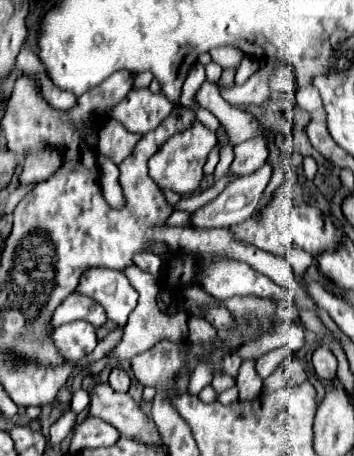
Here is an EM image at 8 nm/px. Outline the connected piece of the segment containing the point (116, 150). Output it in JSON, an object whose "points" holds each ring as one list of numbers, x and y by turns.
{"points":[[108,121,108,125,100,131,98,151,100,151,106,159,110,159,110,161,114,161,116,165,120,165,120,161,124,161,124,159,132,153,132,149,134,149,134,145,138,143,138,139,140,139,140,135,128,133,122,123,118,123,118,121]]}

